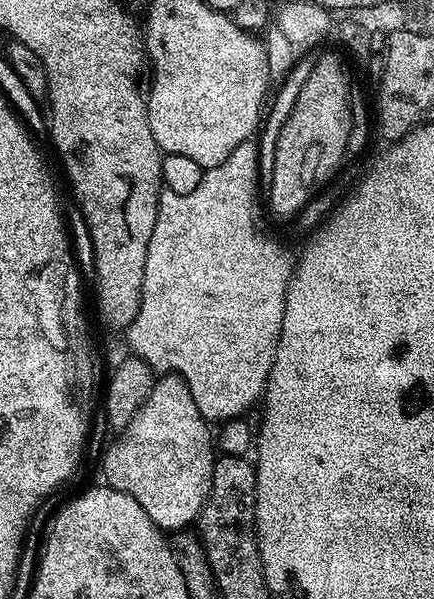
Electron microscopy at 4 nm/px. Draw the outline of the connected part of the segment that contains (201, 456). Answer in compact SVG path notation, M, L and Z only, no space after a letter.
M175 373L161 374L153 382L150 397L146 397L138 413L134 413L132 420L117 434L120 436L105 449L103 482L134 497L134 501L146 509L146 517L160 526L161 531L175 533L191 528L200 518L210 489L212 466L218 458L214 450L214 431L208 427L211 427L209 420L198 413L198 405L194 405L194 397L183 377Z

